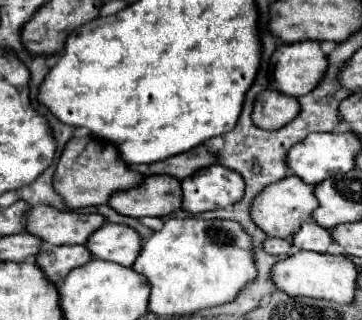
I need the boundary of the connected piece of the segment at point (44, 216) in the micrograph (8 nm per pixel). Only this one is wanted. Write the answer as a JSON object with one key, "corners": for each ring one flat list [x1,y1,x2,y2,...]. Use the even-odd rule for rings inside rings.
{"corners":[[35,205,25,213,25,231,51,245,83,245,103,225,101,215,79,215]]}

